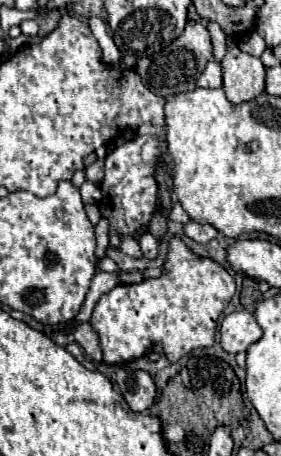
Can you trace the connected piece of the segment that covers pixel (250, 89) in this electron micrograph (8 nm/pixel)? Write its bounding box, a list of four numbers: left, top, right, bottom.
[220,47,264,103]

